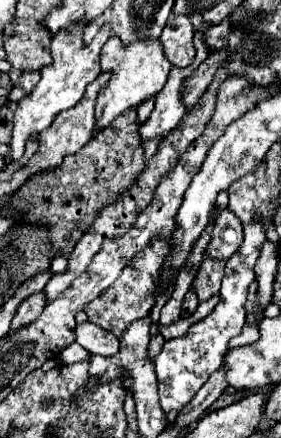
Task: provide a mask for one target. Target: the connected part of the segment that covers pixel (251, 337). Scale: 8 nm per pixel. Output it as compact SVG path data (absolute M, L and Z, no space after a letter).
M246 322L246 326L242 328L242 332L240 332L240 336L236 336L236 338L232 338L230 340L230 346L228 346L228 350L234 350L234 348L240 348L240 346L246 346L246 344L252 344L252 342L256 342L258 340L258 326L256 324L248 324Z

